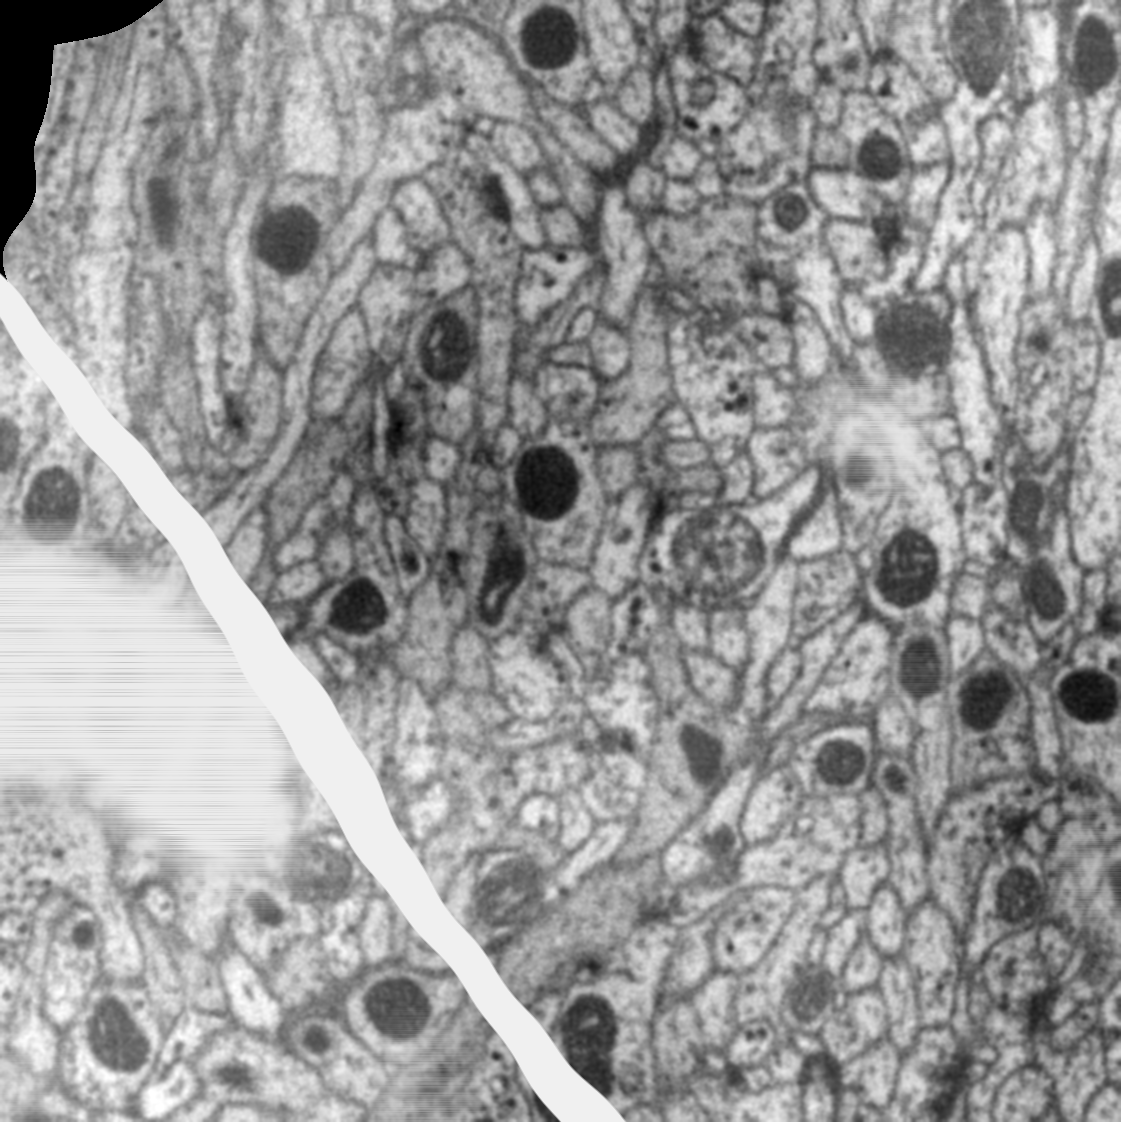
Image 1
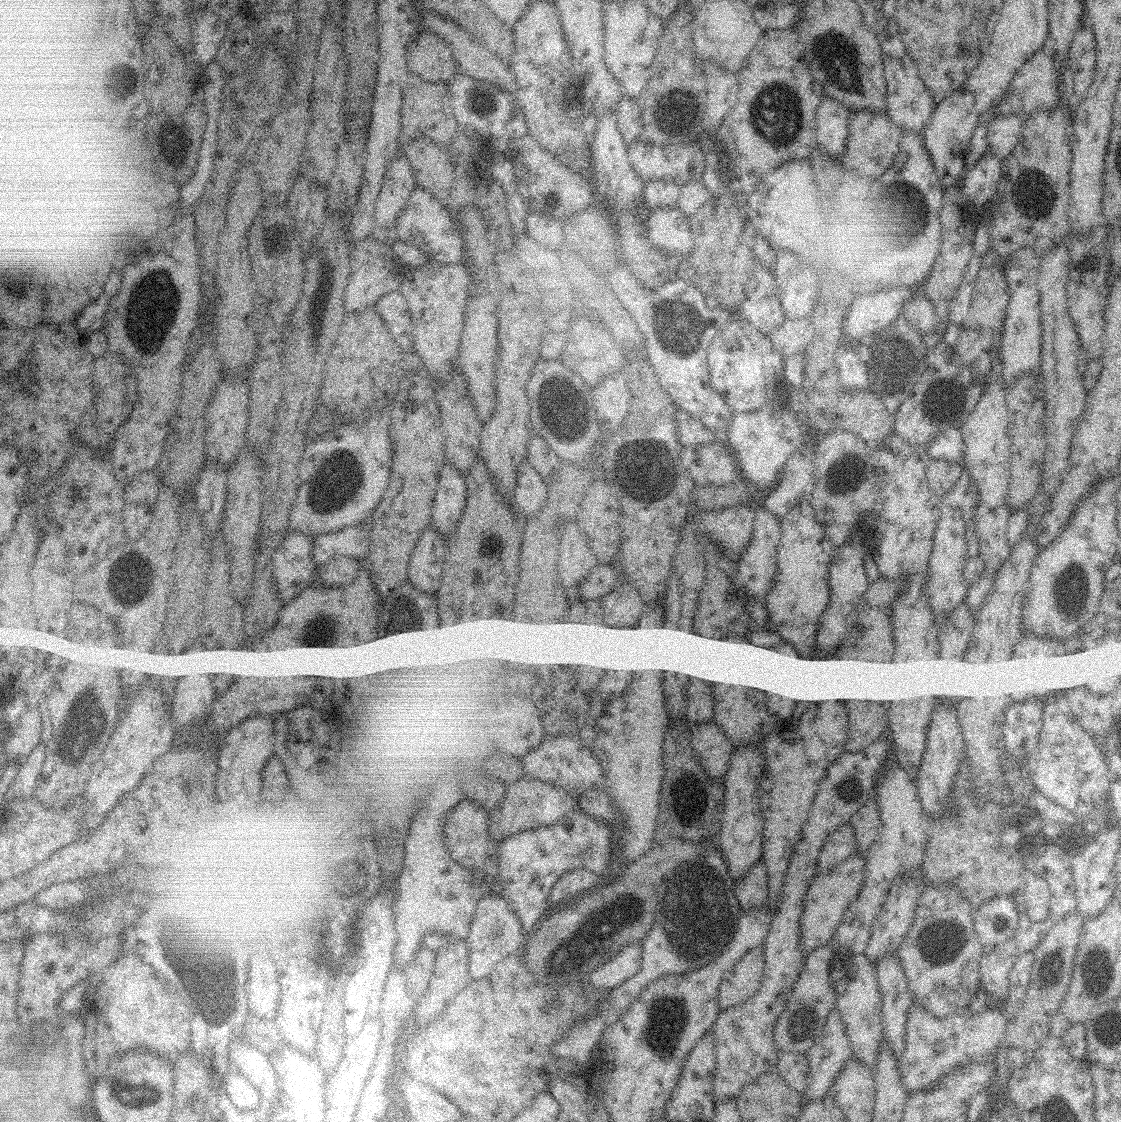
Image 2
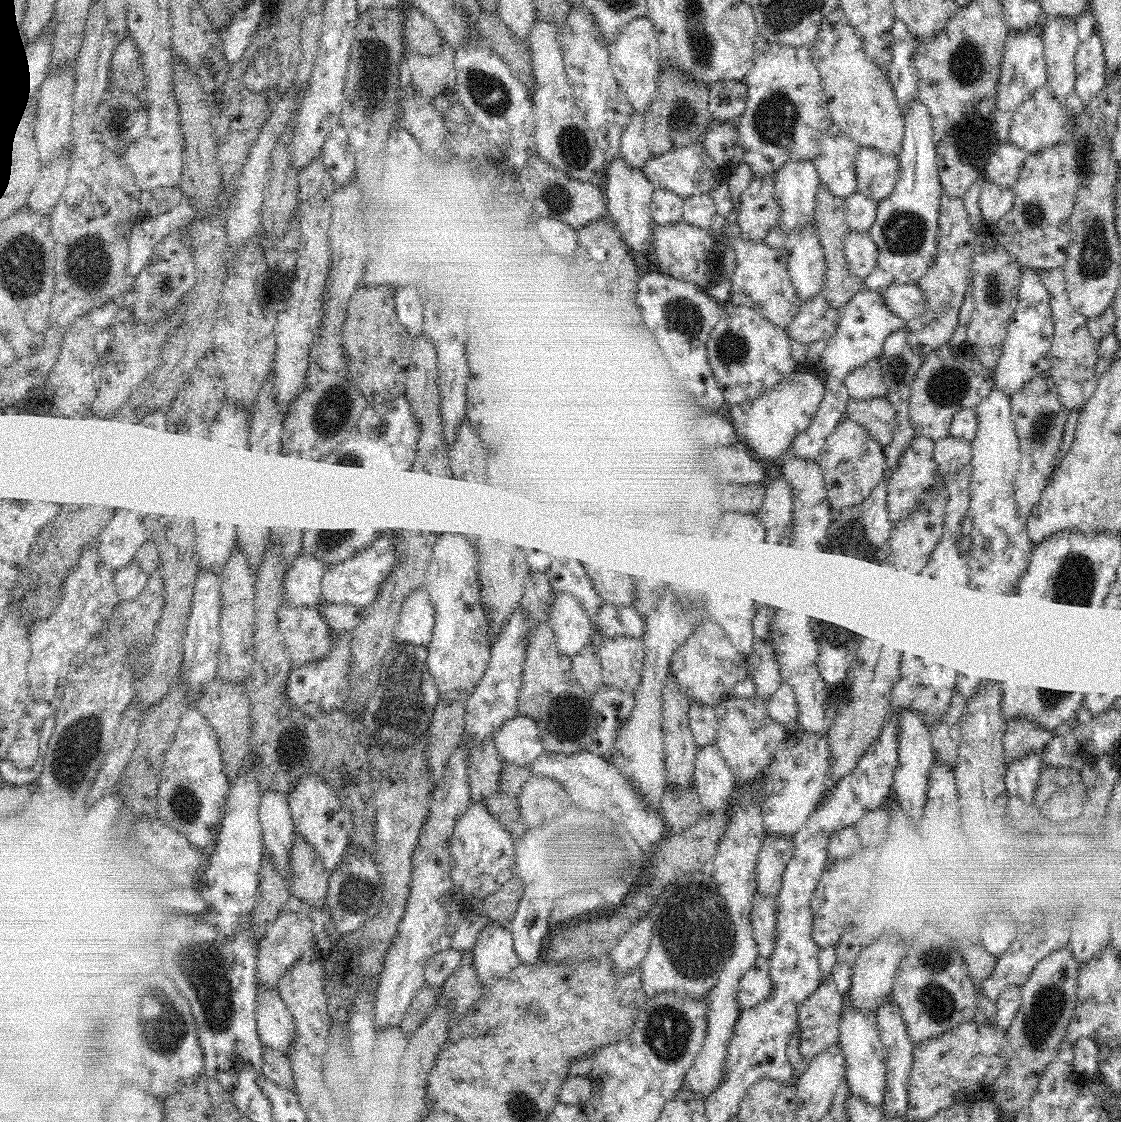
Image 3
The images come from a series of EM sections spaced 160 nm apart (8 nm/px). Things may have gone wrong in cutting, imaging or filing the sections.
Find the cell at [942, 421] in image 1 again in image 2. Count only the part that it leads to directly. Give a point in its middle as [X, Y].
[948, 446]

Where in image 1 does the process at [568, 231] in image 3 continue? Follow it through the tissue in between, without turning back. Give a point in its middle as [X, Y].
[543, 185]

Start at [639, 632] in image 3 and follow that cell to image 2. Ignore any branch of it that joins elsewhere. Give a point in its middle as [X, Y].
[601, 581]

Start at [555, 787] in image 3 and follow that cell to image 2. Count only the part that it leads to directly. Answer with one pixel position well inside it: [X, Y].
[532, 803]

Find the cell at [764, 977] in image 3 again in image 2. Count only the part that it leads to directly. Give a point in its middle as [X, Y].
[744, 980]

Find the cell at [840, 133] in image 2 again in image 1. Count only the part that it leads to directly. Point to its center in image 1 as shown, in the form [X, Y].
[828, 103]

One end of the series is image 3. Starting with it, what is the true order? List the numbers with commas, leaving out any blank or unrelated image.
3, 2, 1

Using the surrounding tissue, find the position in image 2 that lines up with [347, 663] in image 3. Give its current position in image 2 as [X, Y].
[351, 625]

